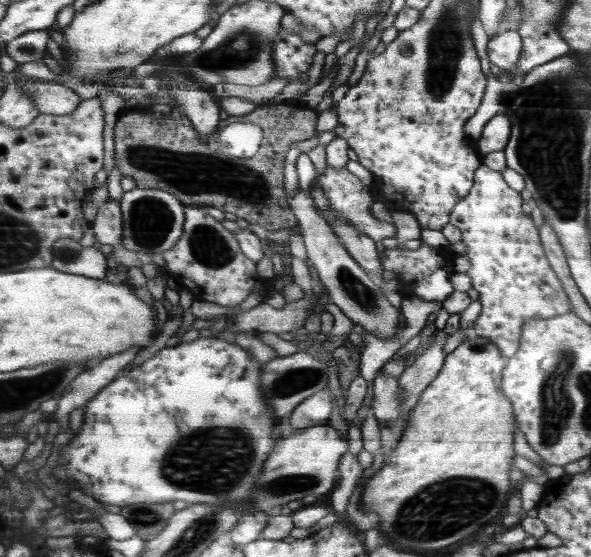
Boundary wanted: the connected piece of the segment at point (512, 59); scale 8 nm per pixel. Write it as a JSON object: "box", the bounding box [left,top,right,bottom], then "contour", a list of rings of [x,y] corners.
{"box":[487,30,521,71],"contour":[[[517,30],[495,33],[487,44],[492,71],[511,71],[517,67],[521,53],[521,34]]]}

